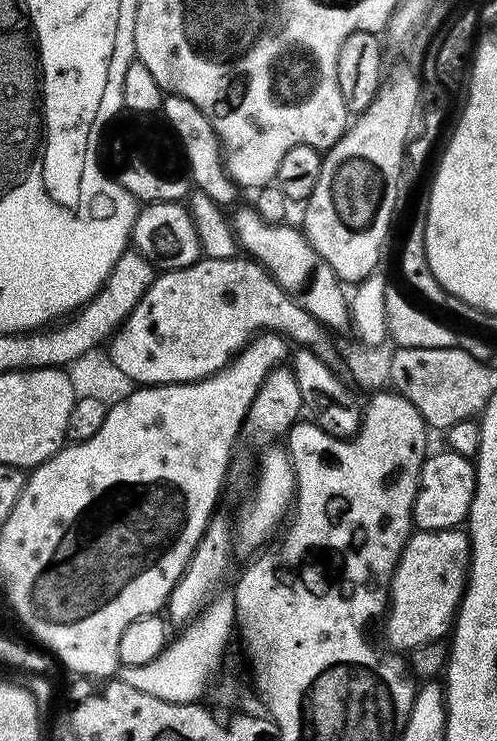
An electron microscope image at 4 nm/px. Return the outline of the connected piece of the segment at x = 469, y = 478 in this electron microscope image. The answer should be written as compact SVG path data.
M441 450L425 456L418 494L414 498L413 525L421 532L459 528L468 519L476 493L476 466L469 457Z

